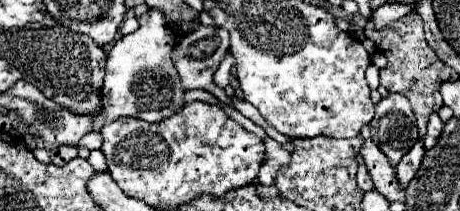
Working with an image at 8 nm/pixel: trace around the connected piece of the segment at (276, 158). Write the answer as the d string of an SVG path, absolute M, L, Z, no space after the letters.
M269 136L263 141L266 146L266 153L257 178L260 184L270 186L274 185L278 170L290 163L291 154L283 150L282 146Z

